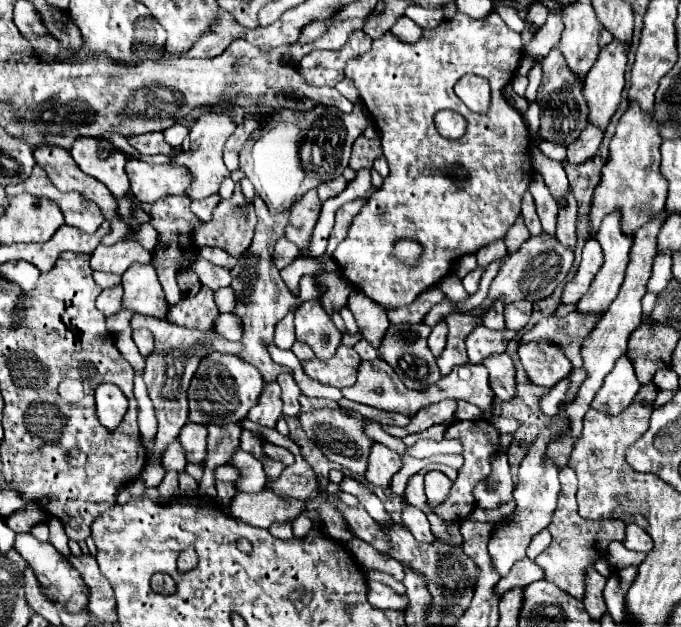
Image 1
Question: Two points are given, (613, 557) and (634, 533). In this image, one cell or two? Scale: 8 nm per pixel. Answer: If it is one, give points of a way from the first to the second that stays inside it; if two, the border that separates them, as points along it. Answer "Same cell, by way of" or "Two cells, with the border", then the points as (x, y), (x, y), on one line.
Two cells, with the border (623, 542), (624, 546), (626, 548), (629, 548), (630, 550), (647, 553)

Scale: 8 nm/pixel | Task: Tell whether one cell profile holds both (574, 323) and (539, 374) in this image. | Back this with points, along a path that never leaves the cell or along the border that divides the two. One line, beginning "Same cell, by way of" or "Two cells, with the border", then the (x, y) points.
Two cells, with the border (520, 345), (531, 341), (546, 341), (556, 345), (562, 349), (564, 356), (568, 357), (573, 368)

